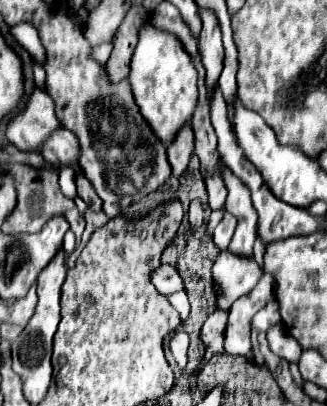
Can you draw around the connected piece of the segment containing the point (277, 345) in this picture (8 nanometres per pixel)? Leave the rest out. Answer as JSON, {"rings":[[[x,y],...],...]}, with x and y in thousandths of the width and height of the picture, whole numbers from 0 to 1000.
{"rings":[[[862,796],[838,800],[838,805],[820,815],[820,845],[826,845],[826,860],[832,860],[850,879],[875,884],[881,894],[893,894],[893,889],[905,894],[911,879],[924,874],[924,860],[911,860],[911,845],[893,840],[887,825],[875,825],[875,810],[869,810]]]}

